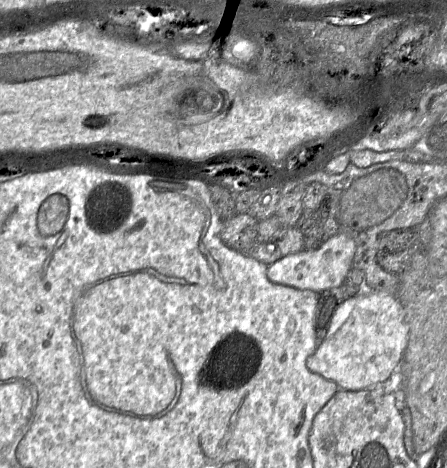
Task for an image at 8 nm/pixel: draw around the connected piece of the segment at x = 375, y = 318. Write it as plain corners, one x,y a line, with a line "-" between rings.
362,291
346,322
333,335
319,340
316,351
308,357
308,370
335,382
339,389
358,391
386,382
402,360
408,341
409,326
406,313
396,293
388,291

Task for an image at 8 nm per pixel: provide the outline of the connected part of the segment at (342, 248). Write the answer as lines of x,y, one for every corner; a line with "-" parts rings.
338,232
317,249
303,249
300,252
281,257
268,266
267,277
274,284
323,292
343,284
347,273
352,268
355,251
356,244
352,237
343,232

